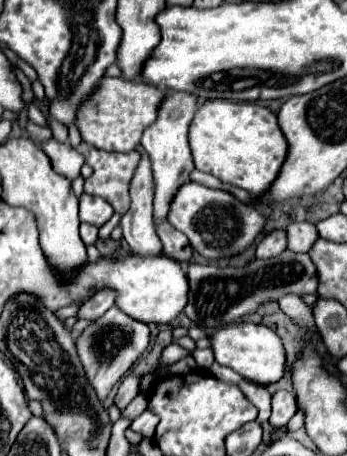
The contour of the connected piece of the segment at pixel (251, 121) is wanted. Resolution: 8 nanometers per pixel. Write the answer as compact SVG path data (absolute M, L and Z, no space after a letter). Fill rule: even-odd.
M211 99L199 107L189 127L189 145L199 171L211 173L251 195L261 195L269 189L287 157L287 141L277 125L277 117L267 107L227 99Z

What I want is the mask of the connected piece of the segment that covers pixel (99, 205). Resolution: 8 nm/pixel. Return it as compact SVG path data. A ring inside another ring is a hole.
M87 193L81 195L81 207L79 207L81 221L101 227L111 215L113 215L113 207L105 199L95 199L93 195L87 195Z

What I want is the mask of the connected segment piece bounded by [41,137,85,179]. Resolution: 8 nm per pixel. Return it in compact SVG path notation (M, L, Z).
M55 137L41 143L41 149L49 155L53 169L69 179L75 179L85 163L85 157L75 151L69 143L59 143Z

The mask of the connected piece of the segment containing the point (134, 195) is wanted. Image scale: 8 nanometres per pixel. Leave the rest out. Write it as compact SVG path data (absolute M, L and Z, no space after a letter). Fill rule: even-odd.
M137 145L141 161L131 179L131 207L121 219L123 237L131 245L135 255L159 255L163 245L153 227L153 183L151 183L151 161L141 145Z

